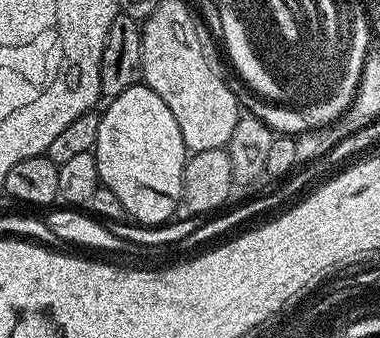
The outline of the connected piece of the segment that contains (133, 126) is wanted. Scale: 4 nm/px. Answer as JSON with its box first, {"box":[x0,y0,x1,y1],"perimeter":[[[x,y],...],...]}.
{"box":[93,84,189,226],"perimeter":[[[146,84],[131,86],[106,104],[107,111],[99,114],[93,151],[100,183],[125,204],[127,218],[138,225],[162,226],[172,221],[184,201],[183,174],[189,151],[169,104]]]}

